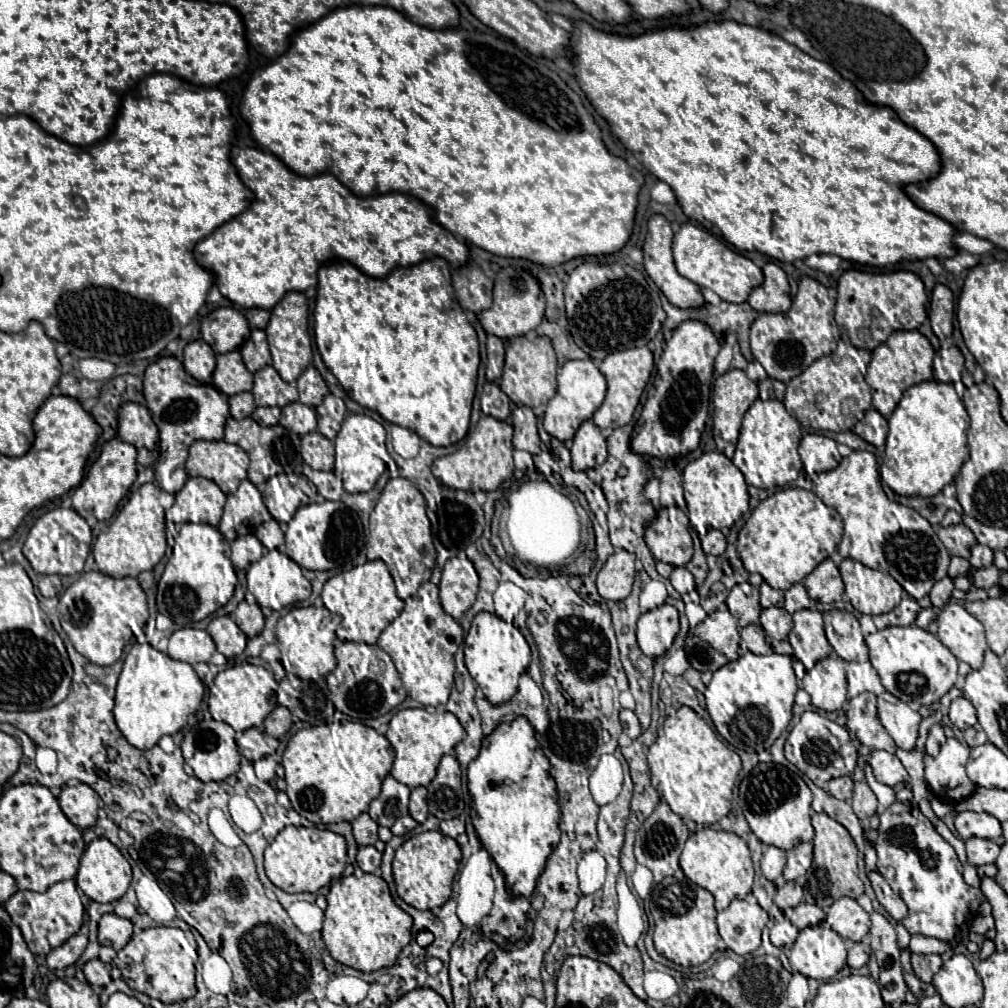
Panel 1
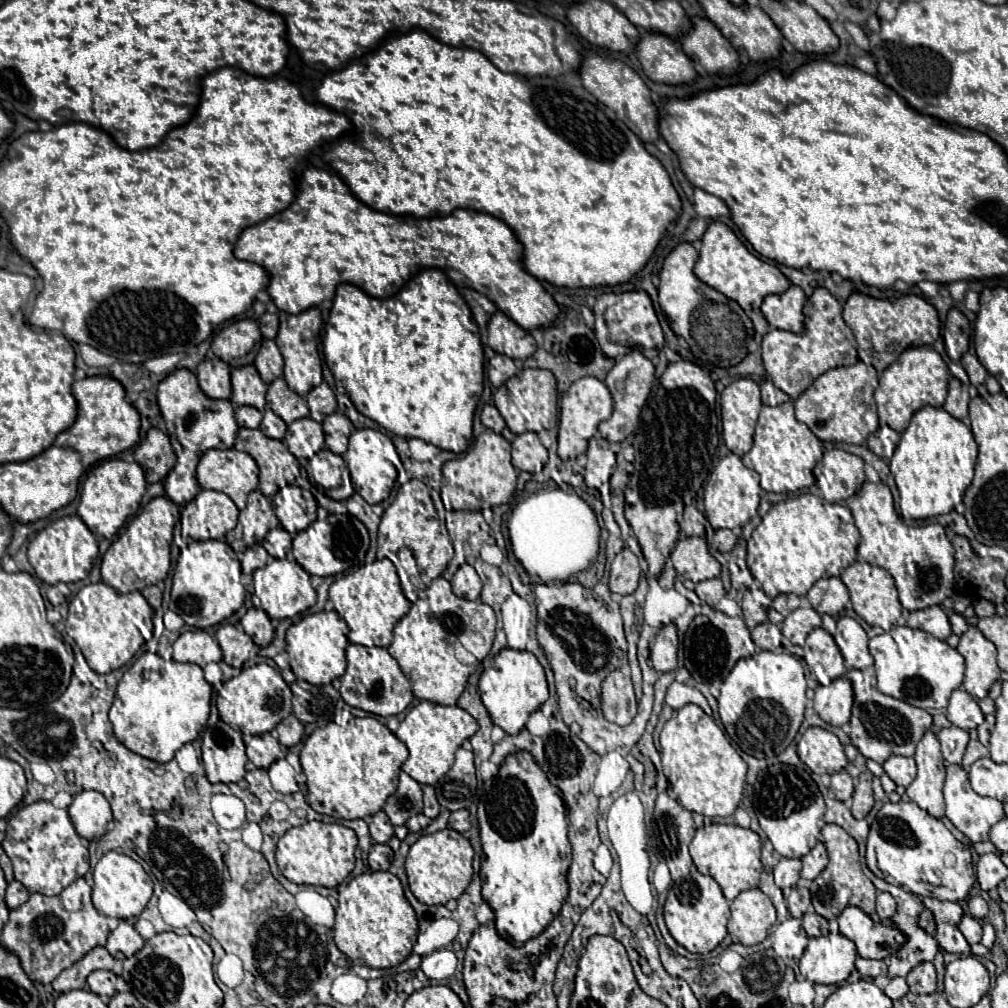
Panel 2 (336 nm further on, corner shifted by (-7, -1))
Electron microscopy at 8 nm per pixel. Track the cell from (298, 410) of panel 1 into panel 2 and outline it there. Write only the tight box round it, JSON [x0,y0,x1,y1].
[284,417,324,459]

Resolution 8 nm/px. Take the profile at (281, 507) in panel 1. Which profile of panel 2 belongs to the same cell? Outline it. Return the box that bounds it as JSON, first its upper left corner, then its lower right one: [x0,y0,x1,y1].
[272,485,318,535]

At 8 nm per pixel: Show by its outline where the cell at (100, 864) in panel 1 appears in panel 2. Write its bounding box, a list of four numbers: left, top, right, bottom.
[92,851,152,919]

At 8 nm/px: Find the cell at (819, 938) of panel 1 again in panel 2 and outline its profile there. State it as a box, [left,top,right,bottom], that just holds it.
[800,935,856,985]

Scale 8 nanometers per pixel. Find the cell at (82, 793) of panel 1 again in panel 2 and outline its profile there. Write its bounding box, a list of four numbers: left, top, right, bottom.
[68,791,112,841]

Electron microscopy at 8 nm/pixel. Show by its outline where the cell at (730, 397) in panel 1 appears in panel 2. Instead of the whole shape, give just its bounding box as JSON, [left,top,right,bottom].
[722,377,762,457]

